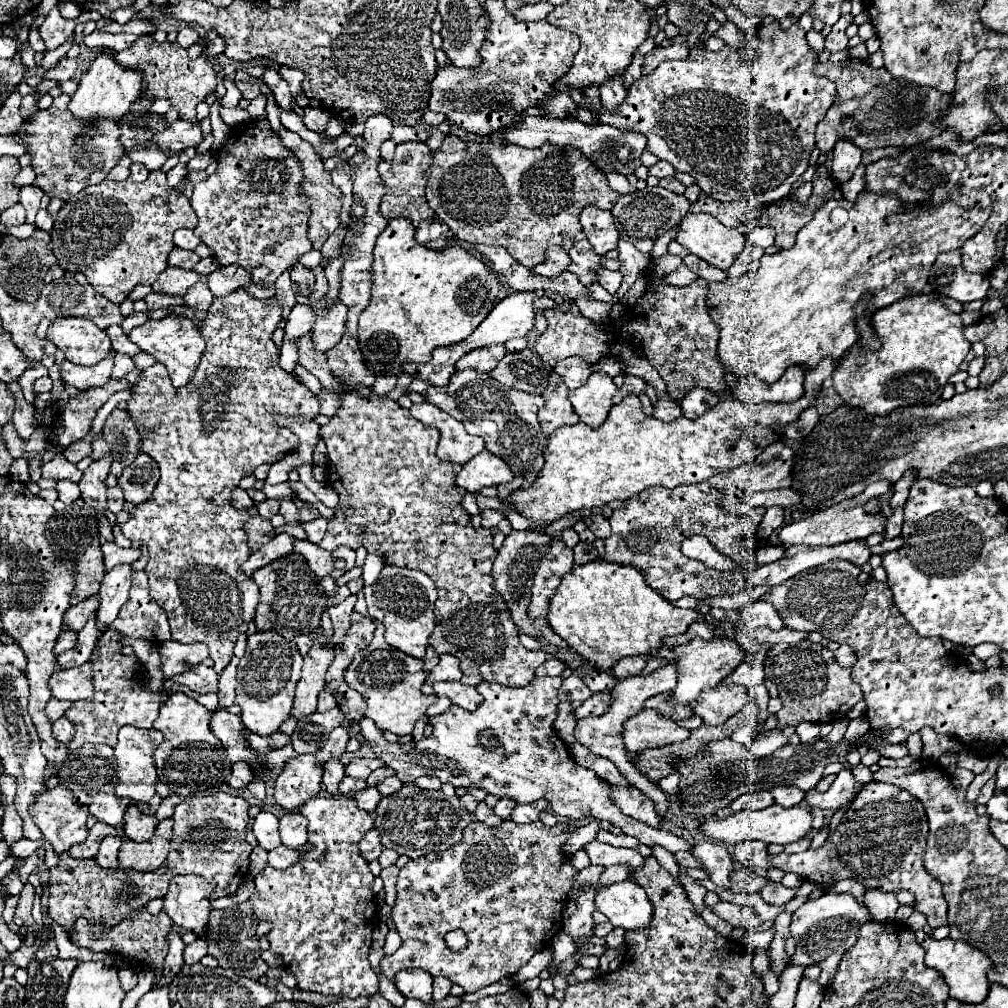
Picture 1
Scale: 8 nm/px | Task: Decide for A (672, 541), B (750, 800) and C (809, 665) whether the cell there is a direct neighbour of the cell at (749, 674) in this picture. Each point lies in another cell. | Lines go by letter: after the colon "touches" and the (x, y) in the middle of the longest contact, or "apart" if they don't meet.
A: apart
B: apart
C: touches (763, 662)

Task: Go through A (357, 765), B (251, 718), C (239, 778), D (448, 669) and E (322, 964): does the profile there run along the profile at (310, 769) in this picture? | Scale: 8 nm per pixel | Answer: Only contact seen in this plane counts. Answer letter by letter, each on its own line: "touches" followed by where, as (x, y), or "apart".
A: apart
B: apart
C: apart
D: apart
E: touches (308, 800)

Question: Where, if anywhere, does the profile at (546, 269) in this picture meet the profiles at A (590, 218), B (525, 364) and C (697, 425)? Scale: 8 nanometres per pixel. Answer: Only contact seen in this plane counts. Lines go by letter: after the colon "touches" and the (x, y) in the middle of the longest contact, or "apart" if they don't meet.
A: apart
B: apart
C: apart

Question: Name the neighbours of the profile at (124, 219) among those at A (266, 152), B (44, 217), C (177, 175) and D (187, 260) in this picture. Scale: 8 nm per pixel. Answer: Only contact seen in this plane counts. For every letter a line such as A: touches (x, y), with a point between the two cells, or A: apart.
A: touches (194, 213)
B: touches (52, 224)
C: touches (168, 184)
D: touches (168, 255)

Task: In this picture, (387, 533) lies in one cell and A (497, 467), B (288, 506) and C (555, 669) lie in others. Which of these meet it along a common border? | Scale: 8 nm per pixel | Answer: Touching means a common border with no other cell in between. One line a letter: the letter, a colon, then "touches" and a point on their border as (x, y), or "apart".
A: touches (456, 483)
B: apart
C: touches (539, 665)

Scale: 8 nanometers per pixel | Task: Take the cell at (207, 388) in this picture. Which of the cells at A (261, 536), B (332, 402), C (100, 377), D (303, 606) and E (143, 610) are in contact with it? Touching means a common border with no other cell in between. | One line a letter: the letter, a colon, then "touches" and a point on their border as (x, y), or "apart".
A: touches (247, 535)
B: touches (319, 404)
C: apart
D: touches (259, 596)
E: touches (158, 604)

